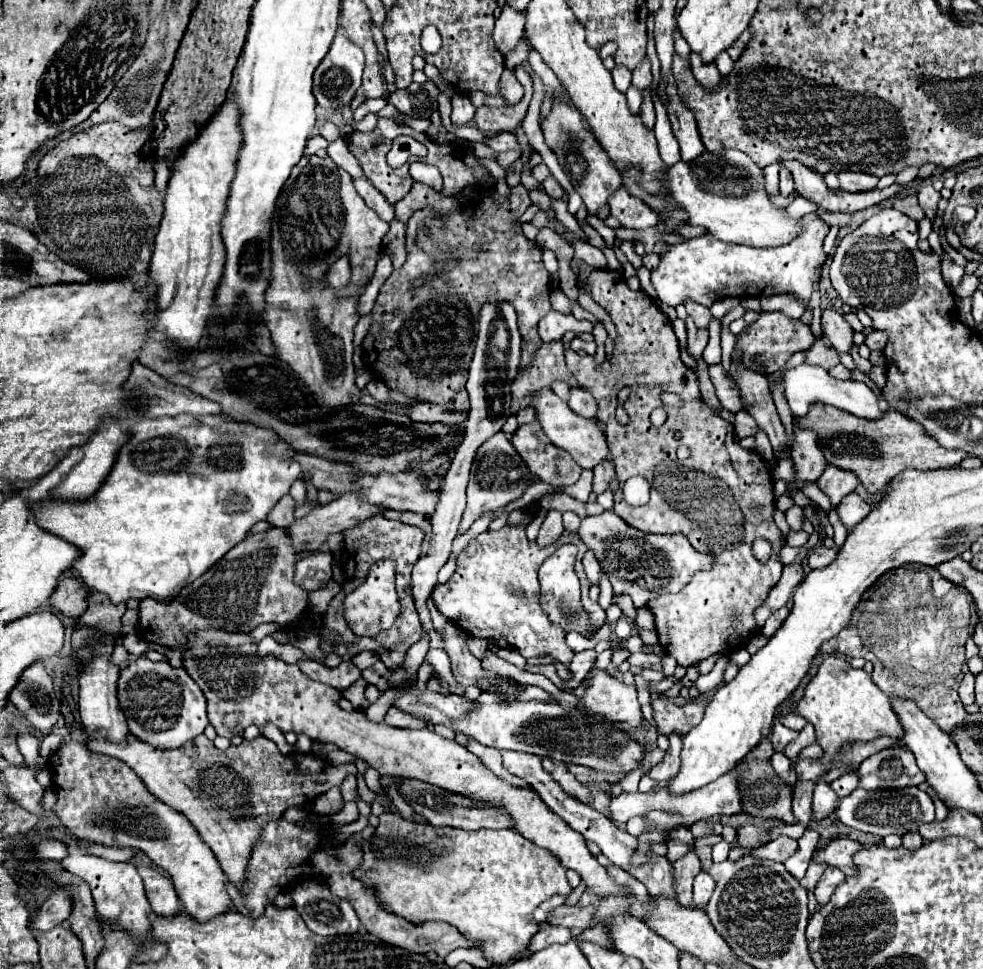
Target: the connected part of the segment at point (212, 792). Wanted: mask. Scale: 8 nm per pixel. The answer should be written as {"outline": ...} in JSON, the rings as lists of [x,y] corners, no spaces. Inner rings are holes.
{"outline":[[[103,734],[87,740],[87,746],[93,752],[123,760],[155,798],[185,814],[201,840],[213,850],[229,882],[239,890],[247,876],[253,846],[267,822],[279,820],[289,806],[307,804],[329,788],[339,786],[347,774],[357,774],[355,764],[333,766],[329,760],[299,752],[283,756],[275,742],[263,736],[253,742],[243,740],[225,752],[217,750],[205,734],[175,750],[155,750],[135,736],[127,736],[125,744],[111,744],[105,742]]]}

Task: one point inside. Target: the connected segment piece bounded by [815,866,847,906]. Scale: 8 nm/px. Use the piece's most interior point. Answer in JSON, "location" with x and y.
{"location":[830,880]}

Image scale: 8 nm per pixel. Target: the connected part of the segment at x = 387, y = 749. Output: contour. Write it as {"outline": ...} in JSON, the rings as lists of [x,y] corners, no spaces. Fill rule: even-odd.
{"outline":[[[199,630],[189,636],[189,650],[183,656],[183,666],[189,676],[199,684],[207,698],[209,722],[217,730],[217,736],[233,738],[251,724],[265,726],[275,724],[281,732],[295,732],[309,736],[319,744],[335,744],[341,750],[361,758],[379,774],[399,774],[403,778],[417,778],[435,784],[443,790],[463,794],[469,798],[487,800],[495,808],[505,808],[515,818],[515,830],[527,840],[551,850],[565,868],[575,870],[591,892],[599,898],[619,894],[623,886],[617,886],[605,868],[591,856],[585,846],[585,838],[575,832],[567,822],[553,814],[547,804],[531,790],[515,788],[499,780],[489,768],[485,768],[475,754],[459,746],[453,740],[445,740],[429,728],[403,730],[389,724],[373,724],[359,710],[345,712],[339,708],[341,692],[333,686],[309,680],[295,664],[287,664],[279,658],[259,658],[257,644],[247,634],[223,632],[223,630]],[[239,710],[239,726],[235,730],[223,728],[223,714]]]}

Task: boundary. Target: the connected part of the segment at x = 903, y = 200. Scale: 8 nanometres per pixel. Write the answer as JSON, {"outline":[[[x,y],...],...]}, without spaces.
{"outline":[[[909,192],[909,194],[903,194],[903,196],[895,198],[895,200],[893,200],[893,208],[897,208],[899,212],[907,214],[909,218],[913,218],[913,220],[917,220],[917,222],[925,218],[925,212],[923,212],[921,206],[917,204],[915,192]]]}

